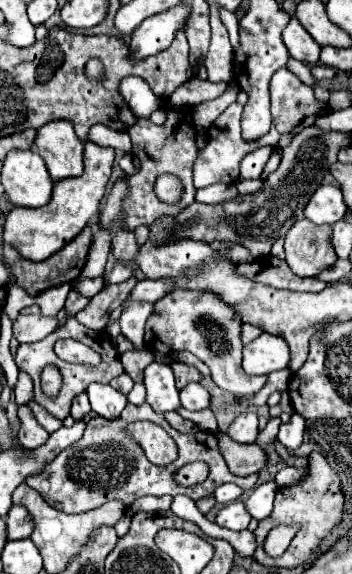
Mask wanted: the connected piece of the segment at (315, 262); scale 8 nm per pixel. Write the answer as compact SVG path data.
M300 219L286 235L286 263L292 273L300 277L314 277L336 263L336 253L330 245L332 227L316 225L308 219Z

